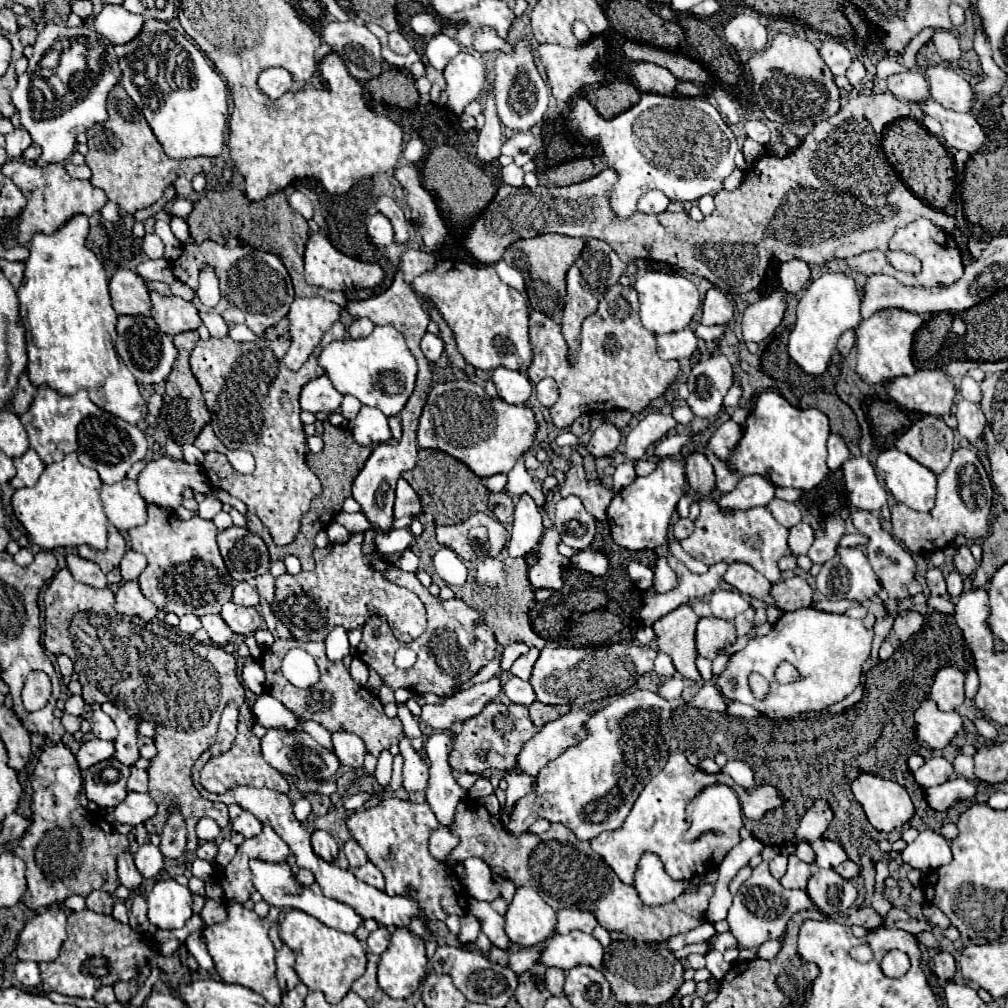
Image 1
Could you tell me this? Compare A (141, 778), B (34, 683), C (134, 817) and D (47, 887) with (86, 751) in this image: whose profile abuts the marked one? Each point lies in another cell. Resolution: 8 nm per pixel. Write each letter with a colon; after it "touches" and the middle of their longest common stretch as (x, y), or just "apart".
A: apart
B: apart
C: apart
D: touches (77, 762)

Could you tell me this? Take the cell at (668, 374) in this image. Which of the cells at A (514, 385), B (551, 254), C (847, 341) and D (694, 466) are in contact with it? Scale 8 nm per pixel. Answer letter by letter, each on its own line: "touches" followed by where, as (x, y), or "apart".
A: touches (530, 379)
B: touches (544, 313)
C: apart
D: apart

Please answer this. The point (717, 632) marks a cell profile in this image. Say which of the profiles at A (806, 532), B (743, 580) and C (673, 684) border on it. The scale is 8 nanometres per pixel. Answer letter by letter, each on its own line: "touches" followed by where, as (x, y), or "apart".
A: apart
B: apart
C: apart

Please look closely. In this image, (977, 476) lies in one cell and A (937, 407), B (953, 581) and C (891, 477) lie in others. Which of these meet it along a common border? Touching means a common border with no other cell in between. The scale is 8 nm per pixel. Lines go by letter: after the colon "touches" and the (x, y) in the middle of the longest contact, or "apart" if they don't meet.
A: apart
B: apart
C: touches (931, 508)

